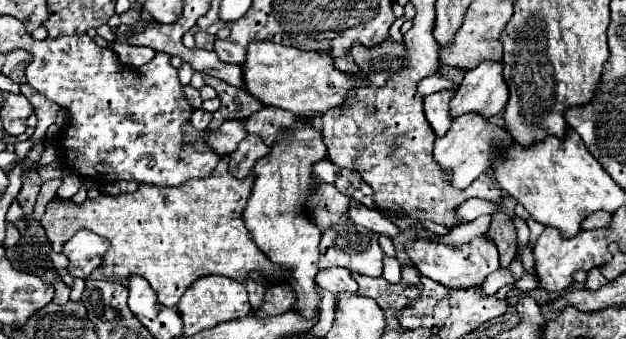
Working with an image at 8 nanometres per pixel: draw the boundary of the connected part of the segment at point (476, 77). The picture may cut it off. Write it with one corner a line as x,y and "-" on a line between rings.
481,63
465,73
455,97
451,99
451,117
477,113
485,119
497,115
509,99
507,85
503,83
501,63

